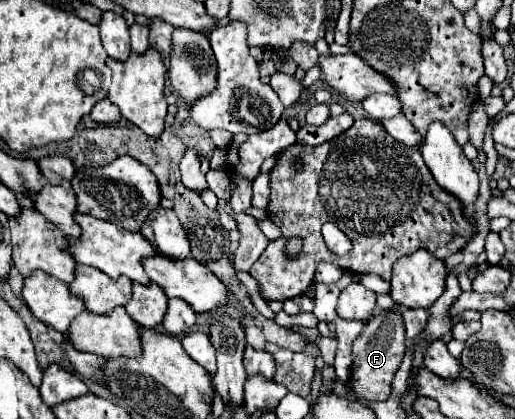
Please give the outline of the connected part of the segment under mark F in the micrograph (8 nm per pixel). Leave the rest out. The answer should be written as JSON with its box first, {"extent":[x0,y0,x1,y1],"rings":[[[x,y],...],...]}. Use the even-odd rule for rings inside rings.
{"extent":[350,308,406,400],"rings":[[[398,308],[376,314],[368,320],[362,334],[356,338],[352,356],[354,356],[354,374],[350,388],[356,392],[358,400],[386,400],[390,394],[390,384],[396,370],[402,364],[406,350],[406,332],[404,320]]]}

